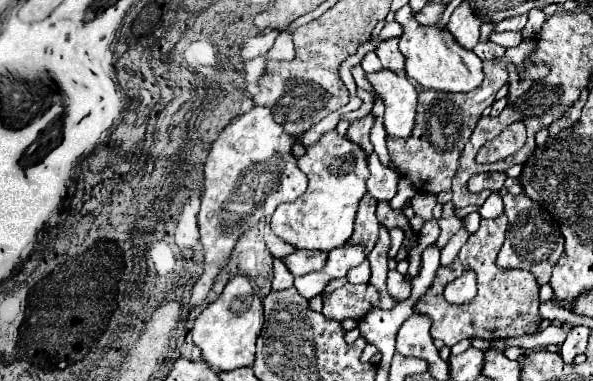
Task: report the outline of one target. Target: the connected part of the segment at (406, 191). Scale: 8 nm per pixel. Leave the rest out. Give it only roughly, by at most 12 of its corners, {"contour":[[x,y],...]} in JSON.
{"contour":[[401,177],[397,194],[389,205],[402,208],[404,203],[416,194],[408,179]]}

